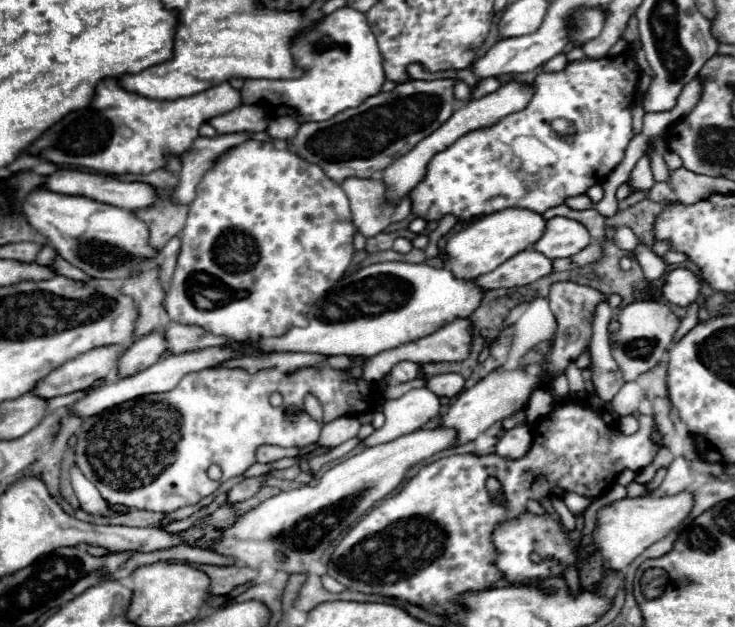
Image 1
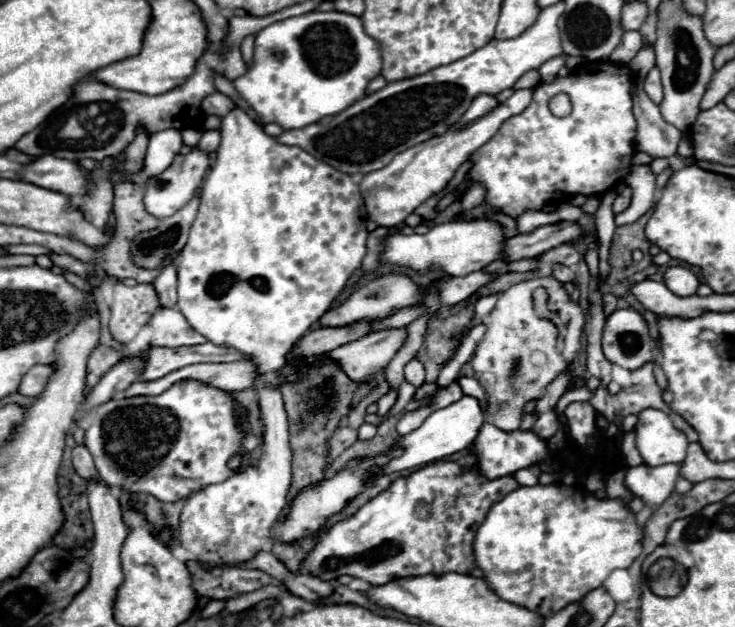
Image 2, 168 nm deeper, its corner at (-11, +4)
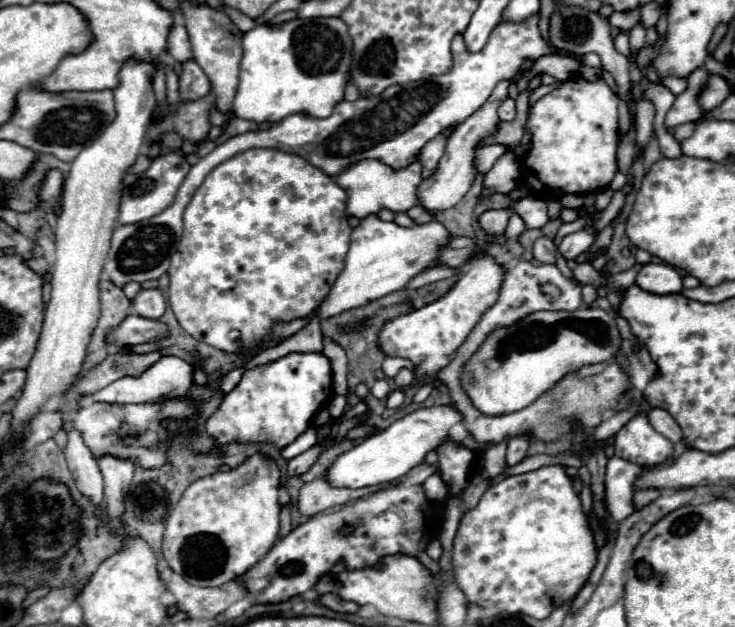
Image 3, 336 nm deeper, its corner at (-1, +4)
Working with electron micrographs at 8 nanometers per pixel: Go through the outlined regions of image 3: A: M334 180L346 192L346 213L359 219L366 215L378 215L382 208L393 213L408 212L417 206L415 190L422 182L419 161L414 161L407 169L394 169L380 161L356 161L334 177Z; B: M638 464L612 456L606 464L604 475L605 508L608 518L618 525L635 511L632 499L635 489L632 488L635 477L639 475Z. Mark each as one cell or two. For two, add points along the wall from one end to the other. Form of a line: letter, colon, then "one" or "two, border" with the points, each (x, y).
A: one
B: one

